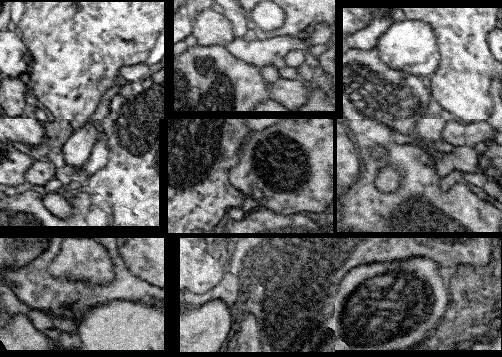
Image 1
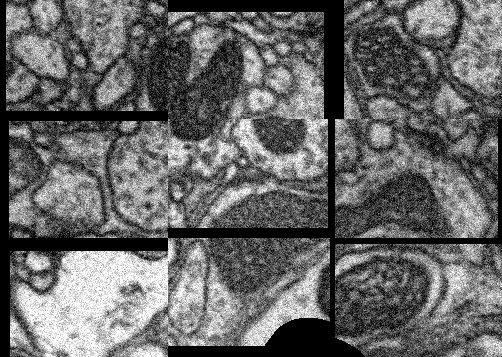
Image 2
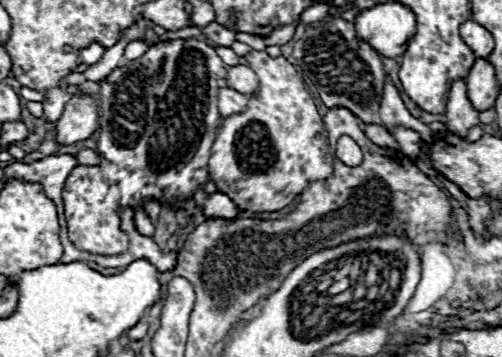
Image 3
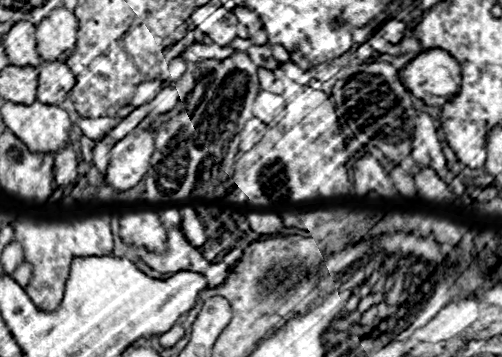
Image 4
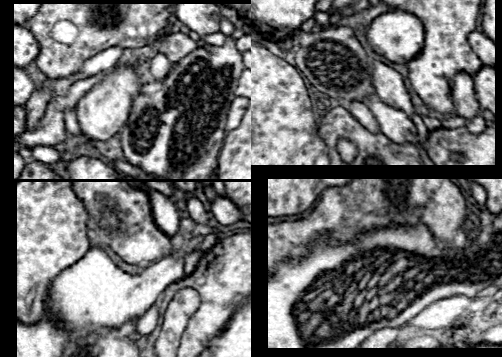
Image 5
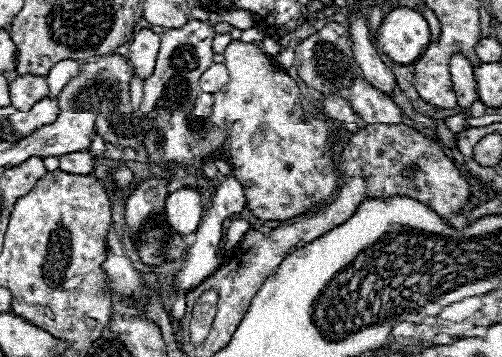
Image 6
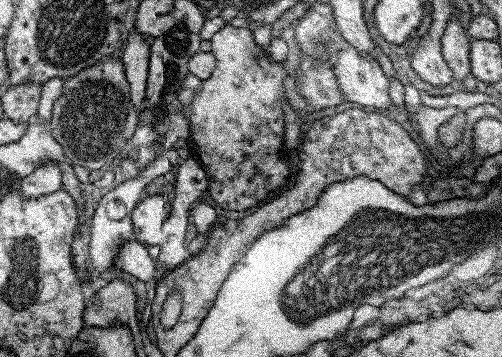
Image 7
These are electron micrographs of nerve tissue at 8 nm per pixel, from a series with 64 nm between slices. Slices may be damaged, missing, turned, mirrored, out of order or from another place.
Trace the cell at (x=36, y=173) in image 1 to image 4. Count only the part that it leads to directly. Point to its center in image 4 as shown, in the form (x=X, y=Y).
(x=66, y=167)

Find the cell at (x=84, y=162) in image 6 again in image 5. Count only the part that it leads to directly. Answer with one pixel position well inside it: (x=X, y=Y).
(x=48, y=155)

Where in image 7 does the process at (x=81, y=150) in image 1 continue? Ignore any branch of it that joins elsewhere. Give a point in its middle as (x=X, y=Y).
(x=86, y=121)

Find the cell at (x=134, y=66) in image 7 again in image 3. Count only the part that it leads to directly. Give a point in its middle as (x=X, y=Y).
(x=188, y=32)

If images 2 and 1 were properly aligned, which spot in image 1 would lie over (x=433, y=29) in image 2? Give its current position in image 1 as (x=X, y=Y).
(x=414, y=54)

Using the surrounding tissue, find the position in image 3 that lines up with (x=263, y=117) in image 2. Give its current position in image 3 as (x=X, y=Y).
(x=245, y=120)

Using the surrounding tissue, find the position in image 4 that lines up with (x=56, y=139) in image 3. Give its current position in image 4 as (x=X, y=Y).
(x=101, y=187)

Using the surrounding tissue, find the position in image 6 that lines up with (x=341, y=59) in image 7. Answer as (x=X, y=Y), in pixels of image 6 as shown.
(x=349, y=76)

